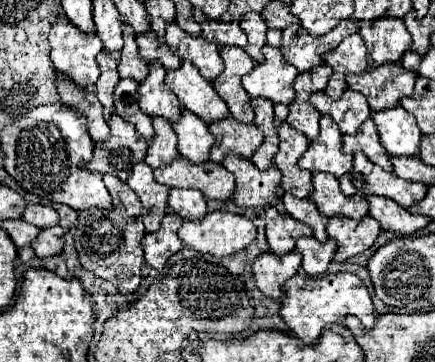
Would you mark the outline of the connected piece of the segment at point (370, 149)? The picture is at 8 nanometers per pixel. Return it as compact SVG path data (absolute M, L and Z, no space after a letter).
M367 119L355 135L343 135L343 151L345 153L355 153L355 151L363 151L373 163L381 165L385 171L391 171L391 157L389 153L383 149L383 145L379 143L379 135L377 135L377 125L373 123L373 119Z

